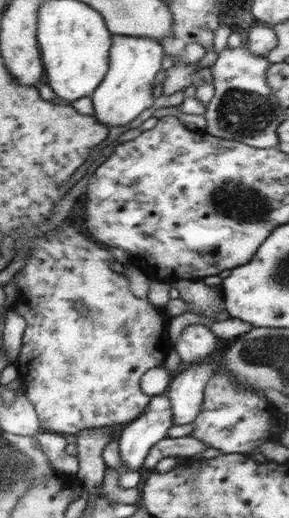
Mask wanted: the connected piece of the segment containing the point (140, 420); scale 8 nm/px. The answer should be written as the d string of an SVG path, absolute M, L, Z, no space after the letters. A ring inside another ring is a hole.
M167 394L151 396L146 409L122 429L118 439L121 463L114 469L119 474L140 469L152 447L165 439L172 427L173 411Z

